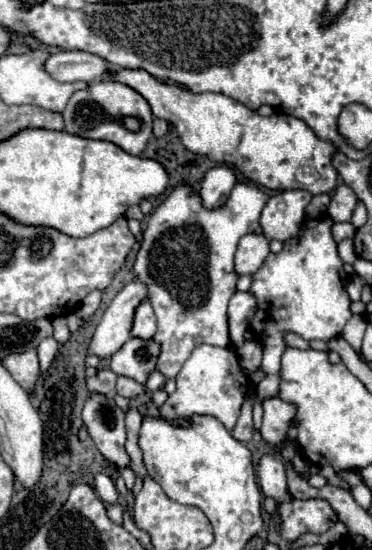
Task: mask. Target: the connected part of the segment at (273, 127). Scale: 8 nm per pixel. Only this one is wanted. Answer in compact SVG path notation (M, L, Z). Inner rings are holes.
M118 68L112 70L110 78L142 94L156 118L174 124L174 128L178 126L180 142L194 154L208 156L212 162L218 164L234 166L248 180L270 190L304 188L310 194L324 194L328 192L326 188L336 188L338 174L330 162L336 148L330 142L320 140L298 118L286 114L260 116L224 94L192 94L178 84L156 80L146 70Z

